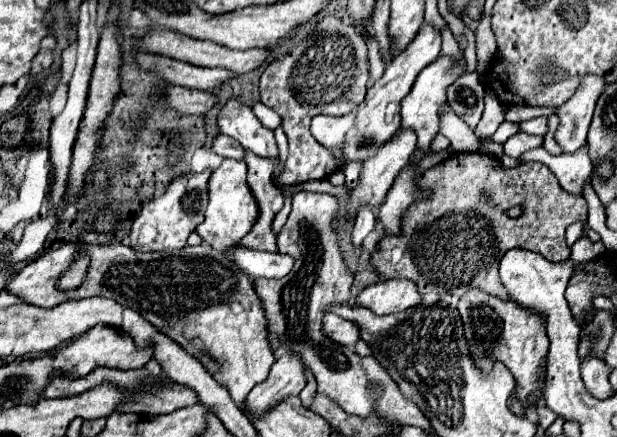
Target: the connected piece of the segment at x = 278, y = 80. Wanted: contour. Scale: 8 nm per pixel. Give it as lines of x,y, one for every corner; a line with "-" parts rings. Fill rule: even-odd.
324,16
318,24
312,26
312,32
294,46
292,52
270,62
270,66
264,70
264,74
260,78
260,100
280,114
282,128
288,136
288,146
290,146
284,170
278,178
274,178
276,186
292,186
292,184
302,184
308,180
324,180
326,176
336,172
336,166
338,166
336,156
334,156
334,152
328,152
328,148
318,144
316,138
310,134
310,120
316,114
342,116
342,114
352,112
366,96
366,82
368,82
366,44
354,26
340,24
340,30
336,30
334,16

